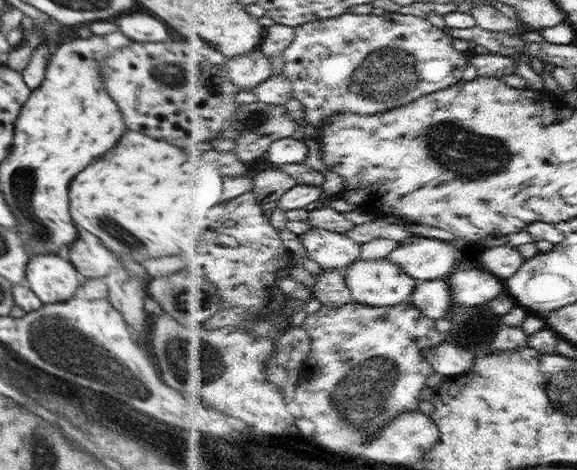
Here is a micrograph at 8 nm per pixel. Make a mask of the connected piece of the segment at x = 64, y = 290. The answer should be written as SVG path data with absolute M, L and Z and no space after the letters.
M56 253L32 255L26 266L25 284L42 303L68 301L83 280L75 267Z

